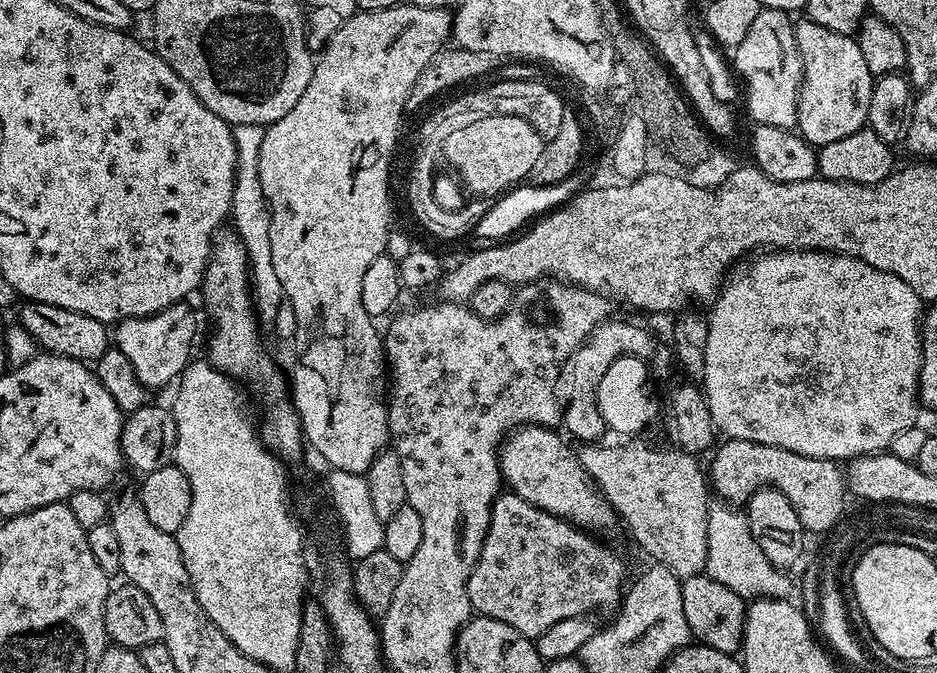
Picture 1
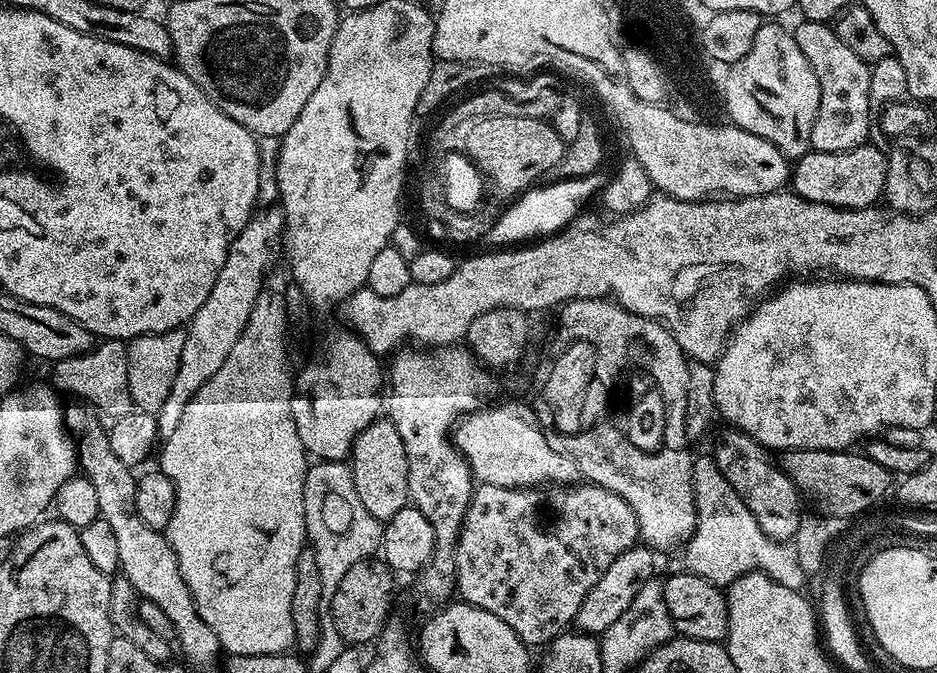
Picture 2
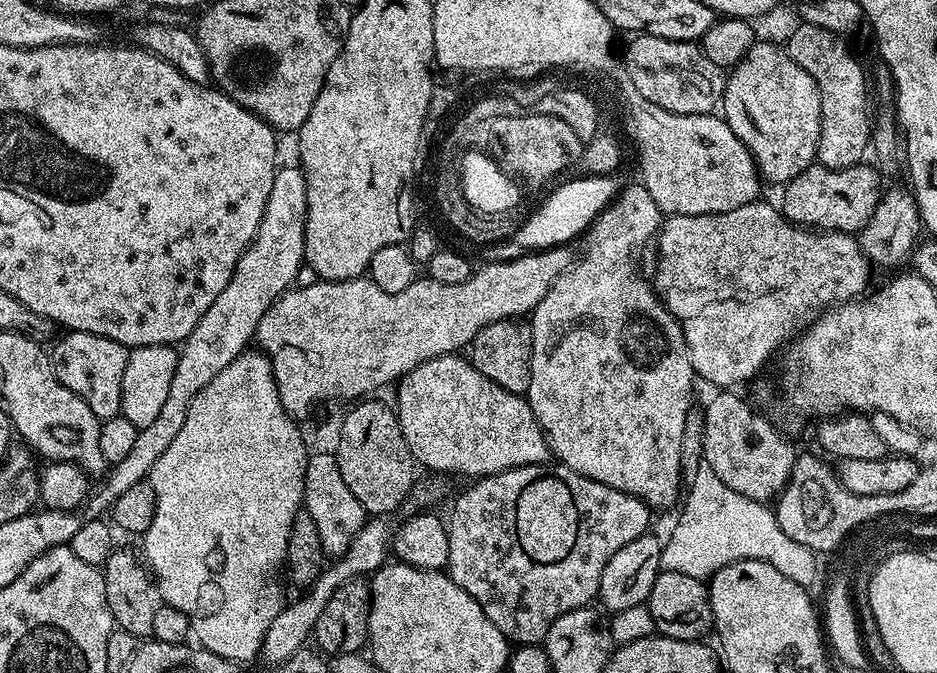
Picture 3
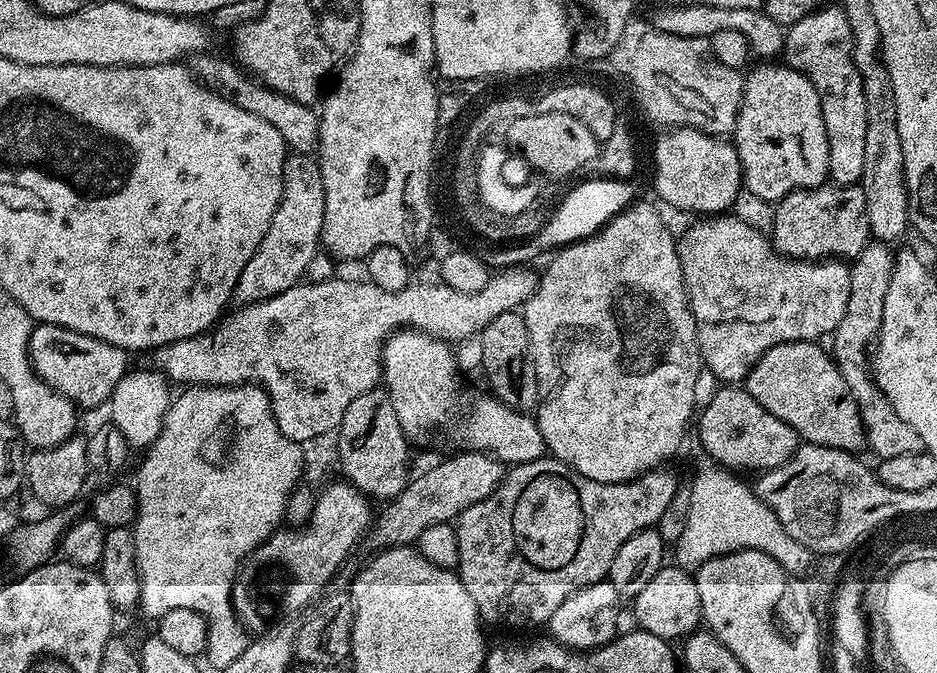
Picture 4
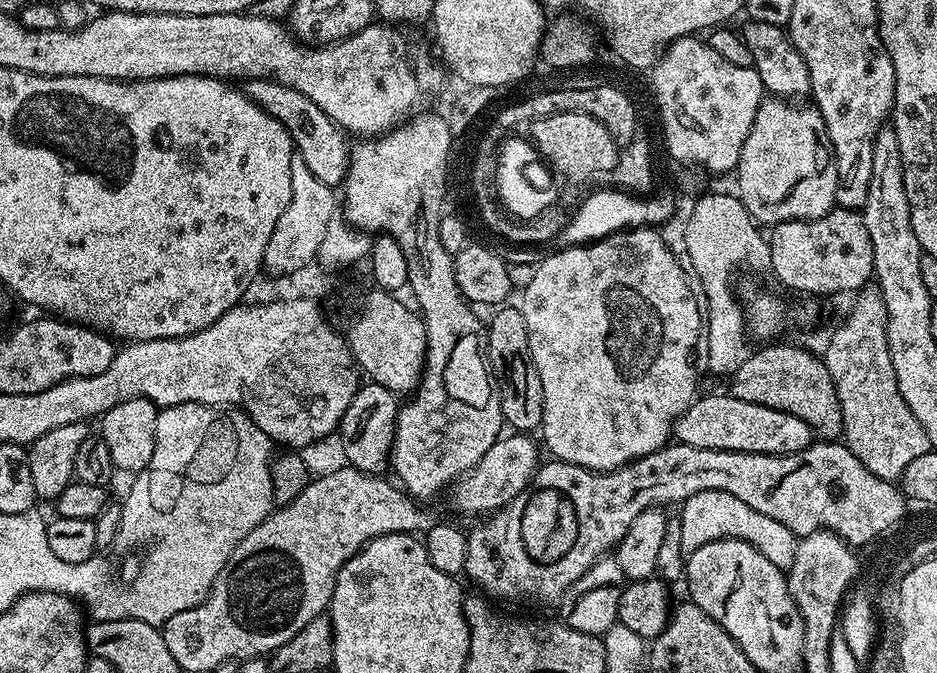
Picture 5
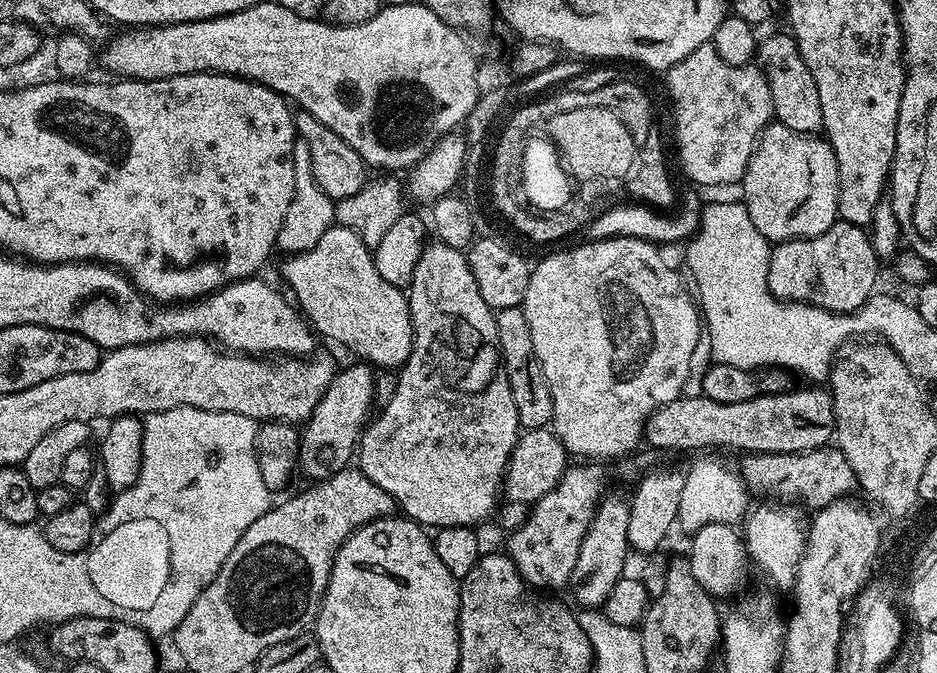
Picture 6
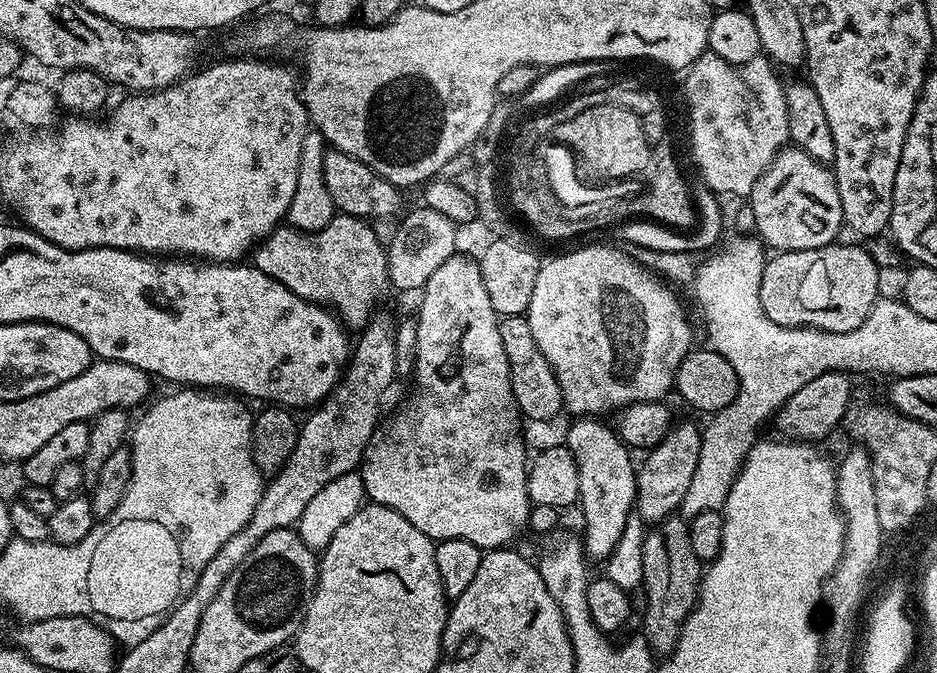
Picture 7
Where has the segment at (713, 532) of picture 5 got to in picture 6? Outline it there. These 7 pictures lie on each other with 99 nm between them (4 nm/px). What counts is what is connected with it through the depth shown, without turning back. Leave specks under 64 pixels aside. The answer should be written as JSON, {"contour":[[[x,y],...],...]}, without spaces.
{"contour":[[[704,454],[701,460],[692,464],[692,469],[687,469],[682,486],[682,499],[678,501],[679,531],[691,534],[702,530],[702,526],[711,524],[739,525],[750,511],[750,493],[737,469],[727,468],[720,460],[711,460],[711,455]]]}

